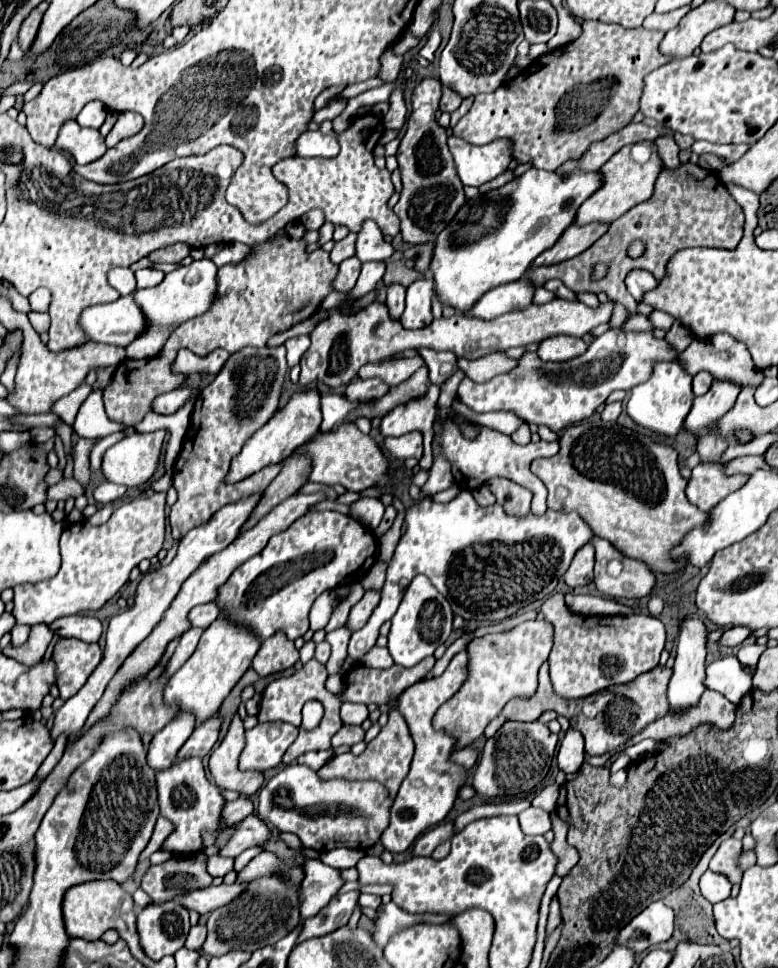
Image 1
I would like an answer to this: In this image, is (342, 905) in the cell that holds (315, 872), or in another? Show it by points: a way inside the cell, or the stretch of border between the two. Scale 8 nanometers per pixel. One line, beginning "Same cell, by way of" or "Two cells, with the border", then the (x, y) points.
Two cells, with the border (302, 921), (316, 916), (337, 896)

